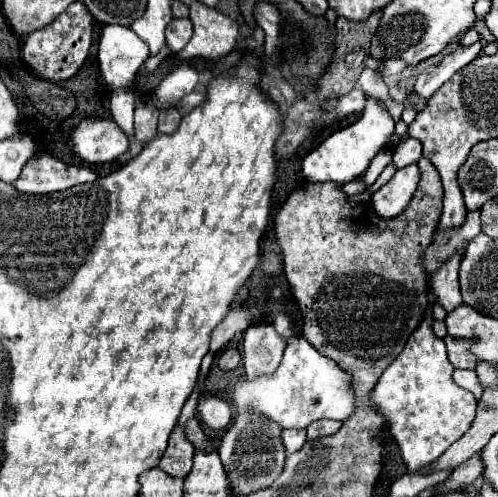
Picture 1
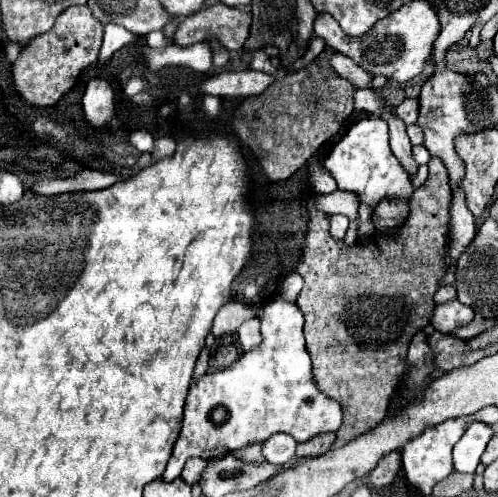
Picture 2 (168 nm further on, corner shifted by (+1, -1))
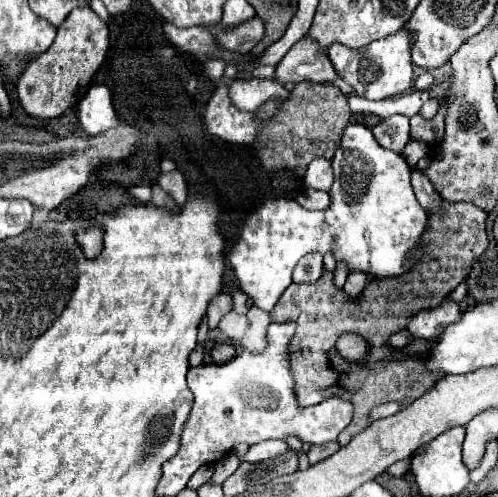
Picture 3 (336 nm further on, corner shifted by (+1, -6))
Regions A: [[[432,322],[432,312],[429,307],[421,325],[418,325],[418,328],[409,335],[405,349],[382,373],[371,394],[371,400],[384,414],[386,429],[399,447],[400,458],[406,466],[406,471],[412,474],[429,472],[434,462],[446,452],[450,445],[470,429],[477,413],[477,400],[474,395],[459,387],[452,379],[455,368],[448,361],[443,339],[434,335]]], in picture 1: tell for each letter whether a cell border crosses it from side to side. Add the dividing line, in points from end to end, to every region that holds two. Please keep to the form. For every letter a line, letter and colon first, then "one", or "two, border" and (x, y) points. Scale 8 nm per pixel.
A: one

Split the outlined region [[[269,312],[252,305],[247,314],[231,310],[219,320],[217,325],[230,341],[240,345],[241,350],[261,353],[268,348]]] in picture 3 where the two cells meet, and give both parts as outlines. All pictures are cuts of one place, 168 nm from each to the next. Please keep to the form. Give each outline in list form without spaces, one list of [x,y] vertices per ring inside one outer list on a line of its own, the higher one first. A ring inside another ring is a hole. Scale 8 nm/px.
[[[252,305],[247,311],[246,317],[249,326],[244,339],[239,343],[240,349],[252,352],[252,354],[261,353],[268,348],[269,312],[262,311],[259,307]]]
[[[231,310],[221,317],[217,328],[221,329],[231,342],[239,344],[244,339],[248,326],[246,314],[236,313],[236,311]]]

